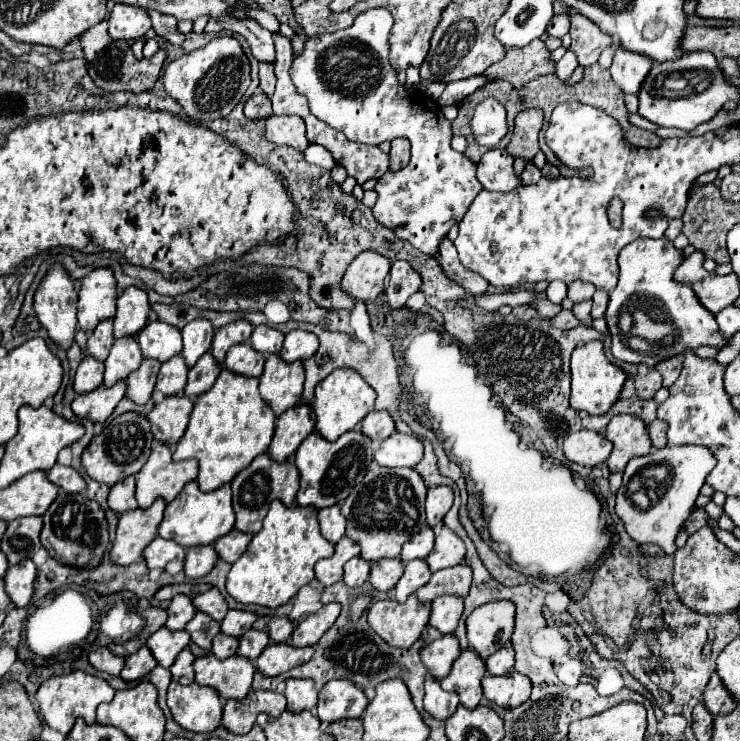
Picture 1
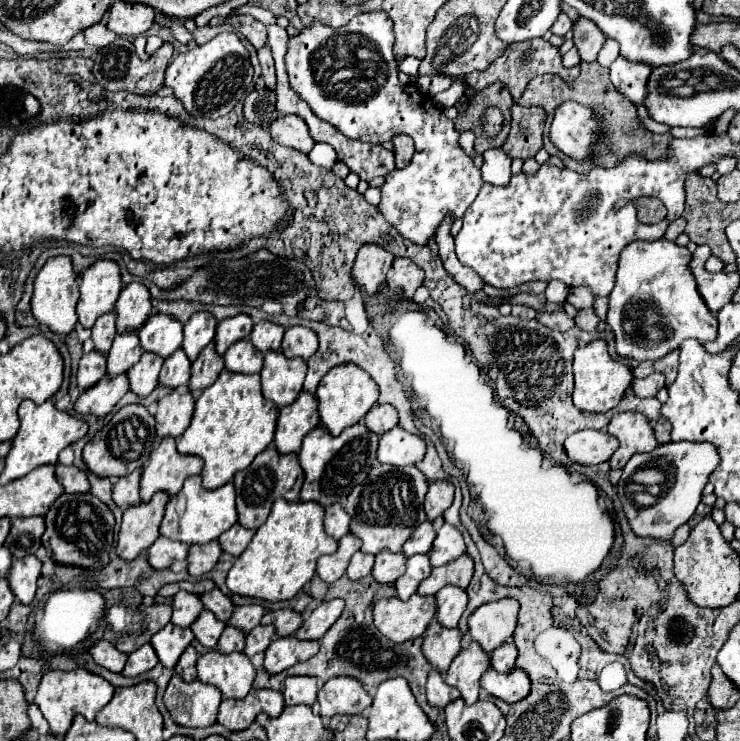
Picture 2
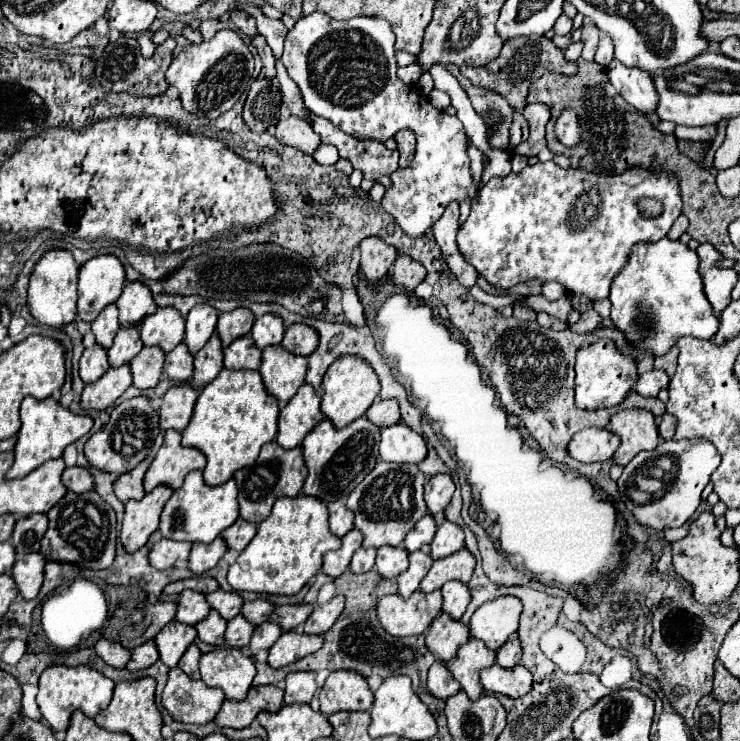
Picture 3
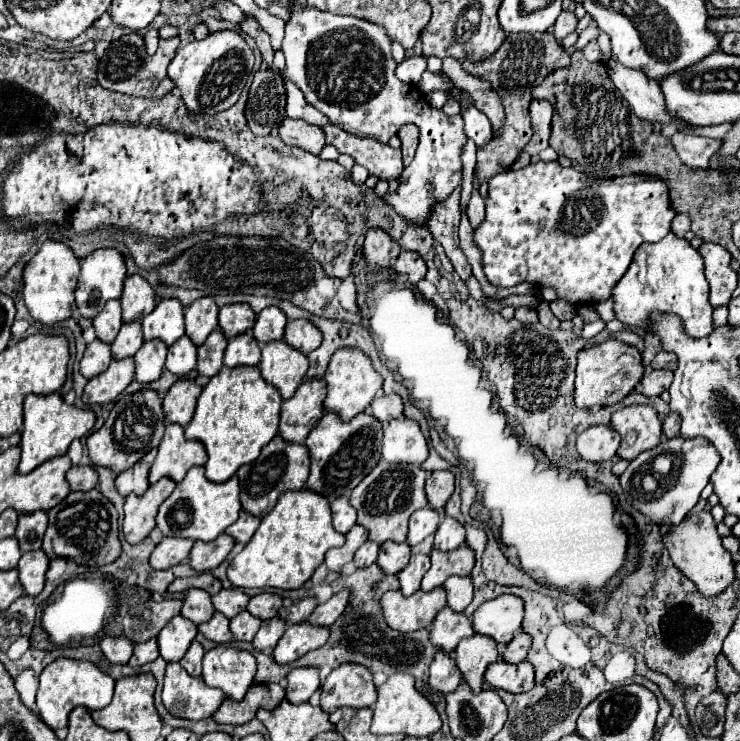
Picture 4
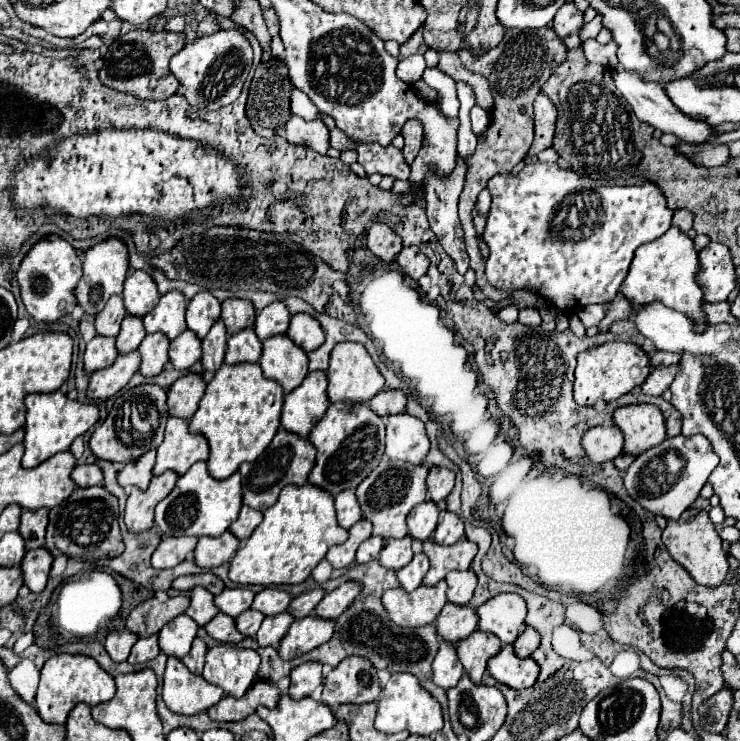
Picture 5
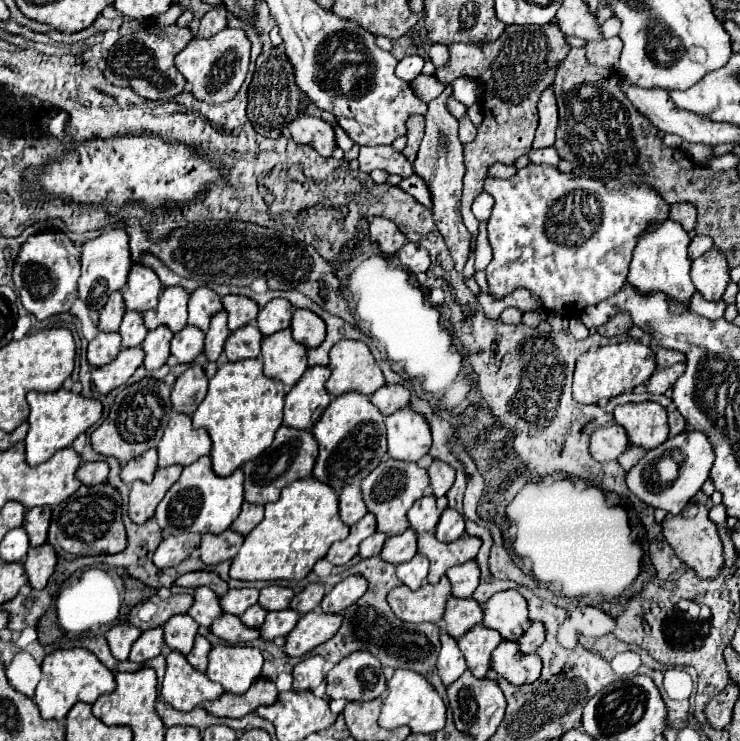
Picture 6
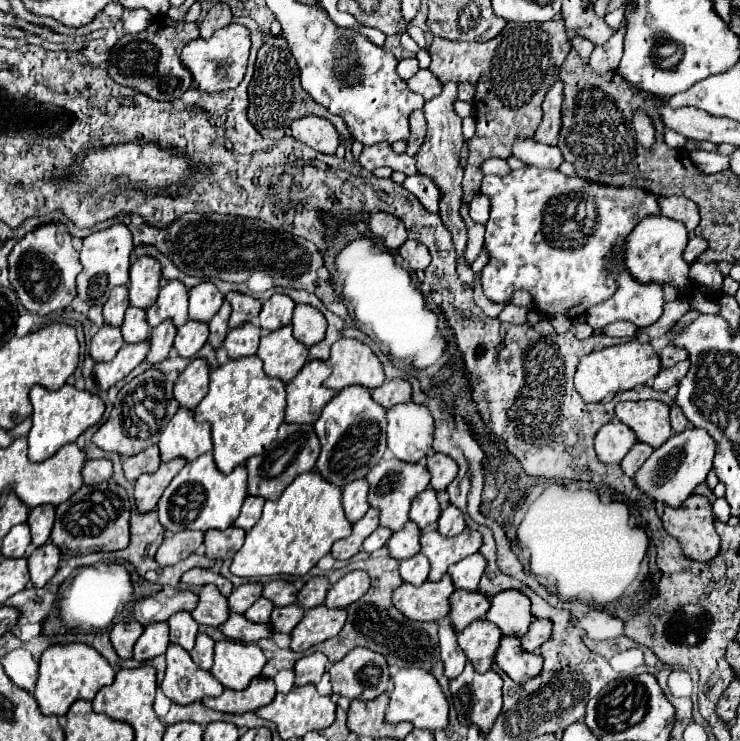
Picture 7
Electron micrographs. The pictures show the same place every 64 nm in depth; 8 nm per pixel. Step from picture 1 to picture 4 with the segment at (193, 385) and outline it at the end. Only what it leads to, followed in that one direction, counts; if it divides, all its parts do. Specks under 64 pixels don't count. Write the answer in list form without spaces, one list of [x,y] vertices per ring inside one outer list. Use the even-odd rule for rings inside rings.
[[[222,328],[212,330],[212,334],[206,338],[206,342],[198,348],[198,372],[202,376],[212,378],[222,368],[222,358],[226,350],[226,336]]]

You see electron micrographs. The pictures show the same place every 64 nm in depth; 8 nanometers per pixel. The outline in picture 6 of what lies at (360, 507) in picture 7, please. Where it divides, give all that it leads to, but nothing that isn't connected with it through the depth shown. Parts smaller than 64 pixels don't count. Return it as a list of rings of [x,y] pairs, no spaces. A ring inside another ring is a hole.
[[[350,484],[348,488],[342,488],[340,492],[340,518],[352,526],[366,514],[366,504],[362,498],[362,488],[356,484]]]

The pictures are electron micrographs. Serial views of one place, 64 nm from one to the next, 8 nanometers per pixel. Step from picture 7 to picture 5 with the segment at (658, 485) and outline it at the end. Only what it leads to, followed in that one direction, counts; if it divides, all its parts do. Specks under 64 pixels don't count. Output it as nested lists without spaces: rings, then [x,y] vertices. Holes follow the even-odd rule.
[[[680,434],[680,436],[674,436],[674,438],[666,438],[662,444],[650,448],[650,450],[646,450],[642,456],[638,456],[638,458],[632,462],[632,466],[624,472],[624,486],[626,486],[628,494],[630,494],[634,500],[638,500],[648,512],[652,512],[652,514],[662,514],[662,516],[666,516],[666,518],[676,520],[676,518],[680,518],[680,514],[682,514],[686,508],[690,508],[692,502],[698,498],[702,486],[706,484],[706,480],[708,480],[710,472],[716,468],[716,464],[718,464],[718,456],[712,452],[712,446],[708,444],[708,440],[706,440],[704,436],[696,434],[696,436],[690,436],[690,438],[688,438],[688,436],[682,436],[682,434]],[[668,450],[674,450],[674,452],[684,460],[684,468],[682,468],[682,472],[680,472],[680,478],[678,478],[676,484],[670,486],[668,490],[656,490],[656,488],[650,490],[650,486],[644,486],[644,482],[642,482],[642,472],[644,472],[644,468],[650,464],[652,458],[664,456]]]

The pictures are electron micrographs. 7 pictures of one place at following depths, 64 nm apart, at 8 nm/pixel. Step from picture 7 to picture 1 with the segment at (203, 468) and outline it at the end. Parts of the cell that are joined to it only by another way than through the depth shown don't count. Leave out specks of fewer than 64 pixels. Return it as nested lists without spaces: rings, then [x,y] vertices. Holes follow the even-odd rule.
[[[192,480],[188,482],[180,496],[176,496],[176,500],[172,500],[166,506],[164,512],[164,520],[158,528],[158,534],[166,540],[174,540],[180,546],[188,548],[188,546],[200,546],[200,544],[212,544],[216,538],[228,534],[234,528],[236,516],[232,510],[232,490],[230,484],[224,484],[218,490],[212,492],[202,492],[198,488],[198,482]]]

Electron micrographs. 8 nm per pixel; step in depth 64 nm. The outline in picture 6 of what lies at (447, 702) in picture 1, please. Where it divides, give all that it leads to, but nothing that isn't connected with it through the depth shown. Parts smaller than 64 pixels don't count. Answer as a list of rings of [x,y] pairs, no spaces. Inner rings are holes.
[[[440,632],[440,644],[442,644],[442,648],[438,654],[438,674],[440,674],[442,682],[448,686],[464,674],[466,660],[464,660],[456,640],[452,636],[448,636],[446,632]]]

